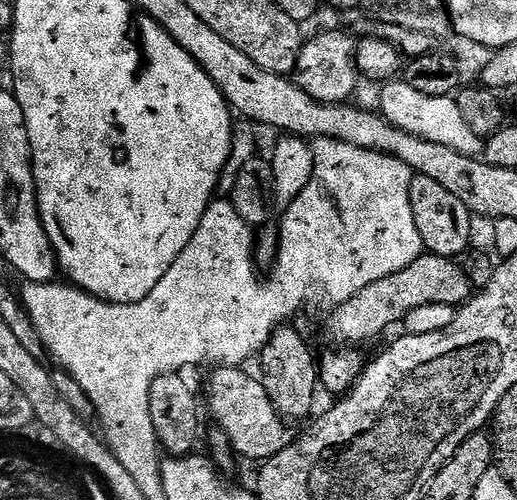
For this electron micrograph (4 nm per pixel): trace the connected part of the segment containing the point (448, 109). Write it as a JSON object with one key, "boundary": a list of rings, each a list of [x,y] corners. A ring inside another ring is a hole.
{"boundary":[[[394,79],[382,84],[380,116],[390,121],[395,127],[407,131],[411,135],[419,135],[419,139],[431,139],[431,143],[440,143],[443,147],[451,147],[451,151],[459,151],[468,157],[480,158],[483,153],[483,138],[475,135],[467,122],[463,120],[456,100],[453,97],[432,97],[415,91],[404,79]]]}

